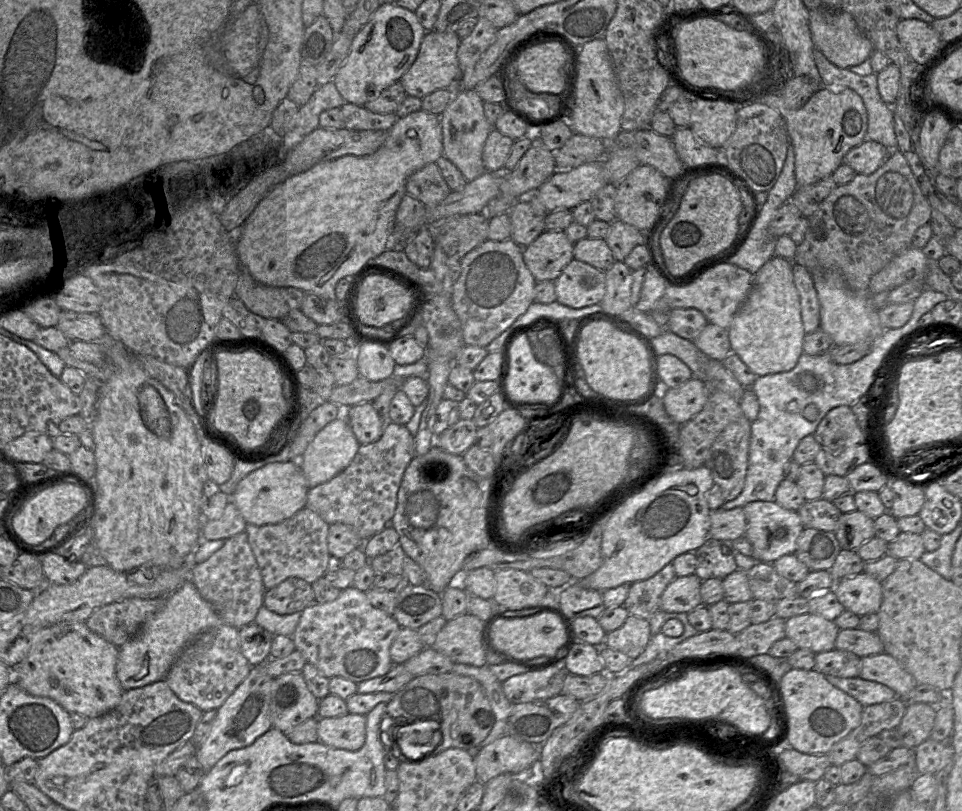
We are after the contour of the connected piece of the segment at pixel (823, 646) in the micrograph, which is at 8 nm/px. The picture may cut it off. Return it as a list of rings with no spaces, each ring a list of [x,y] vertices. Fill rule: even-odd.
[[[810,612],[785,620],[786,637],[815,654],[835,649],[839,631],[834,621]]]

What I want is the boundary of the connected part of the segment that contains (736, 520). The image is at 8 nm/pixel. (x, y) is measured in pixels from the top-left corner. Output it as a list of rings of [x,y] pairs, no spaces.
[[[742,507],[711,512],[709,536],[720,541],[734,541],[745,536],[746,516]]]

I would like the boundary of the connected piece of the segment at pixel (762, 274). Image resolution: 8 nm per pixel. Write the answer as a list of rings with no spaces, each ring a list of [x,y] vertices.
[[[774,255],[758,270],[754,275],[752,288],[736,312],[728,330],[731,353],[736,354],[757,376],[788,372],[796,366],[803,353],[803,339],[806,334],[801,318],[799,294],[793,280],[791,260]]]

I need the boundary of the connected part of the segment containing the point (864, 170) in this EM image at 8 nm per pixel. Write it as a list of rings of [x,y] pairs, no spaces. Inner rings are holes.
[[[869,140],[852,148],[843,158],[843,164],[850,166],[857,174],[869,175],[884,164],[889,157],[887,147]]]

